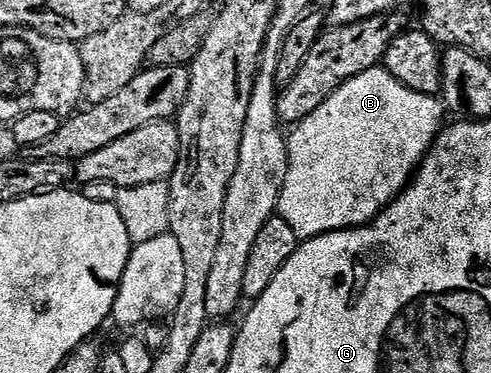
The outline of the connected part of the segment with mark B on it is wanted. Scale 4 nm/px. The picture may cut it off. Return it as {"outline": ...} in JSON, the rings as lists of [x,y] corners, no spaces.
{"outline":[[[380,65],[371,67],[369,71],[364,71],[360,75],[355,75],[353,79],[347,79],[333,95],[327,96],[319,107],[315,107],[309,115],[303,116],[295,124],[297,127],[293,129],[292,135],[290,131],[287,136],[288,168],[285,171],[280,197],[276,200],[276,211],[279,218],[284,219],[285,223],[294,229],[294,233],[300,241],[313,239],[331,231],[341,231],[347,227],[361,227],[363,223],[372,222],[408,186],[416,168],[420,165],[421,159],[442,130],[442,124],[445,122],[444,111],[446,112],[445,104],[439,98],[423,95],[406,85],[402,85],[387,69]]]}

